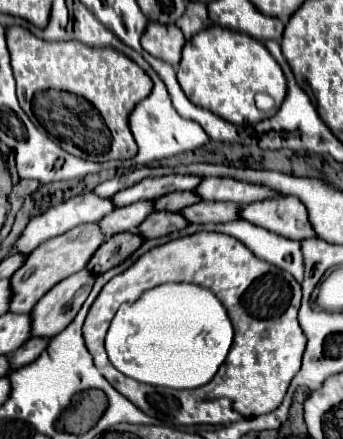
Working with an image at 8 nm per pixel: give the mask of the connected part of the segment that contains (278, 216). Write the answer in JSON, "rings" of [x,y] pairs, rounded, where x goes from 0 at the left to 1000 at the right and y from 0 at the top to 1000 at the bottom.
{"rings":[[[802,446],[732,460],[703,469],[697,497],[848,547],[889,547],[918,538],[895,497],[895,474],[860,446]]]}

